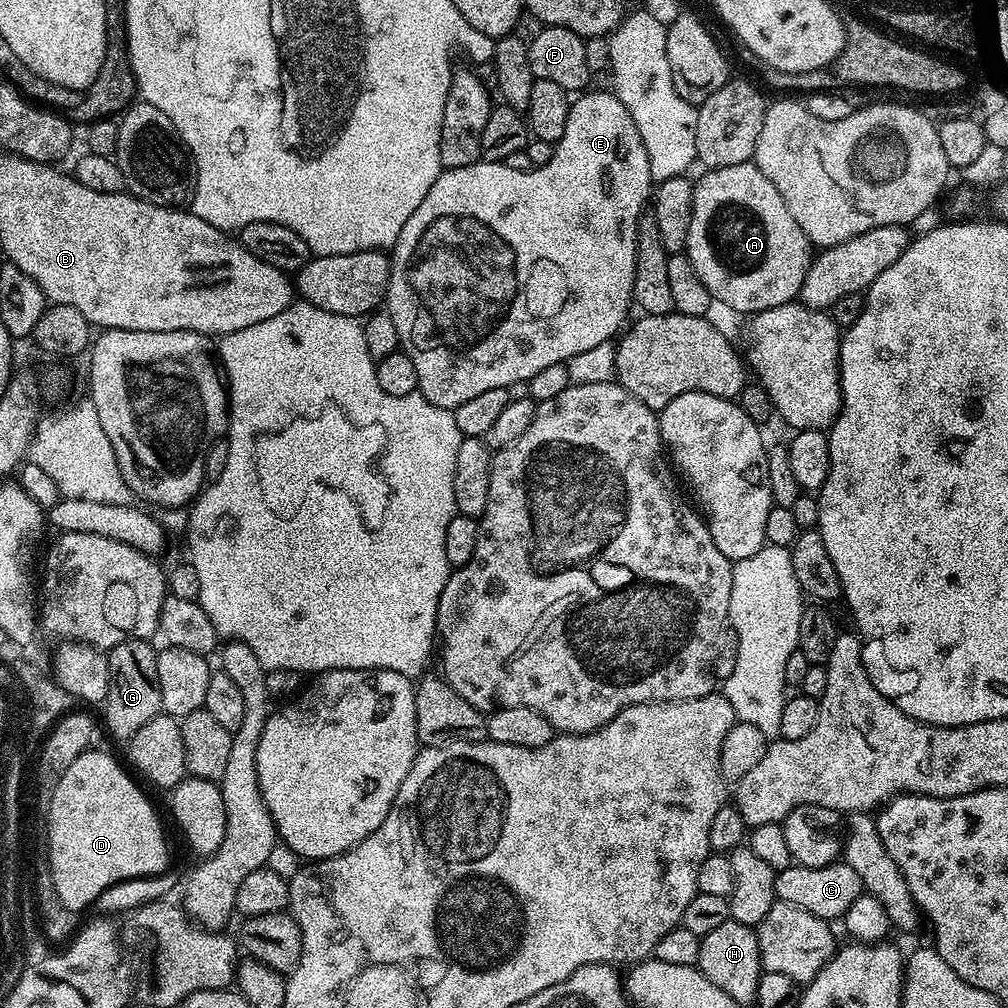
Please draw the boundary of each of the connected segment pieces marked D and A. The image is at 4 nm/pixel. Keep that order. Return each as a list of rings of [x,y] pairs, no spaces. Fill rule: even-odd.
[[[83,752],[70,770],[62,774],[58,786],[54,786],[52,809],[52,869],[56,876],[56,888],[60,888],[61,905],[77,914],[97,903],[108,887],[123,880],[158,876],[170,868],[168,844],[164,841],[164,828],[156,817],[144,792],[124,773],[125,765],[104,752]]]
[[[755,162],[739,164],[738,166],[722,166],[705,171],[703,174],[705,176],[700,181],[697,179],[694,184],[690,234],[686,234],[686,254],[690,258],[694,270],[698,270],[698,278],[702,278],[702,286],[706,286],[706,290],[710,290],[712,299],[717,305],[725,304],[726,307],[733,308],[736,312],[755,314],[762,310],[770,310],[774,306],[793,303],[799,297],[802,282],[808,273],[810,245],[806,234],[802,234],[802,226],[798,226],[798,222],[794,222],[793,216],[790,215],[790,210],[786,210],[786,202],[782,202],[782,194],[778,194],[778,190],[774,190],[774,182],[770,182],[770,178],[766,178],[766,174],[762,174],[762,170]]]

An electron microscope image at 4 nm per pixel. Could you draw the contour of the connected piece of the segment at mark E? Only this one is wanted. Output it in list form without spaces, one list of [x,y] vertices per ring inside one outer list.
[[[585,91],[571,101],[566,134],[556,141],[550,162],[534,166],[528,172],[514,170],[507,162],[485,159],[481,159],[479,164],[443,169],[434,186],[430,186],[426,198],[422,198],[418,210],[414,210],[406,226],[402,226],[402,234],[398,234],[396,243],[391,246],[392,265],[386,310],[390,318],[394,318],[400,348],[408,355],[410,362],[414,362],[414,370],[418,370],[419,393],[434,406],[455,410],[462,406],[462,402],[486,390],[507,388],[519,380],[529,381],[548,366],[563,364],[574,355],[611,341],[625,327],[629,319],[628,307],[631,309],[634,304],[632,291],[638,226],[653,195],[654,181],[650,174],[650,158],[646,158],[646,146],[642,146],[642,134],[638,134],[638,126],[634,126],[630,110],[622,106],[615,91],[592,91]]]

